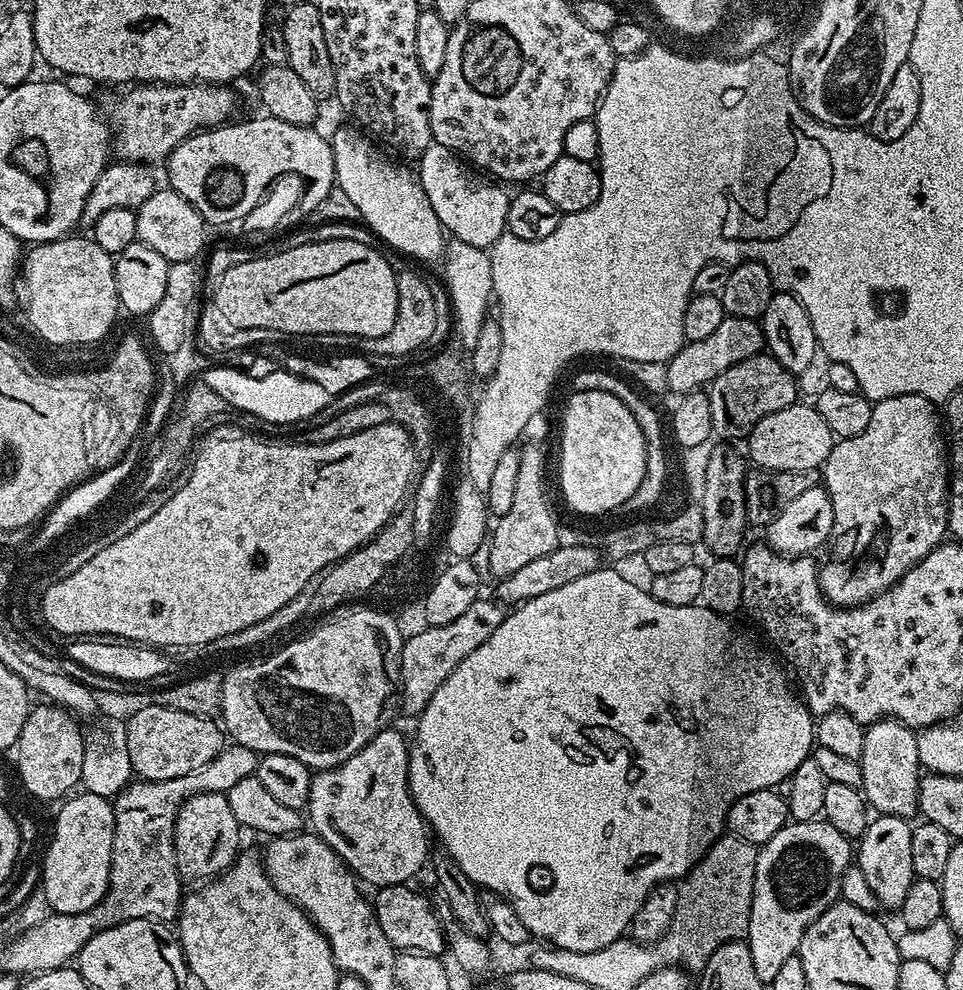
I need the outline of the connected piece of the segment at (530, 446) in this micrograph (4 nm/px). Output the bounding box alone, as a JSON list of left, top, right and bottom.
[487,412,561,578]

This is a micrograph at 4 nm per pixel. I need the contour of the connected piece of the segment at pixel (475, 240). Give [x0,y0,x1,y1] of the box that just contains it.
[418,142,510,250]

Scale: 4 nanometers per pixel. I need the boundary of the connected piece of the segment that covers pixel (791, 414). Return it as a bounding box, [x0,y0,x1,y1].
[747,402,834,471]

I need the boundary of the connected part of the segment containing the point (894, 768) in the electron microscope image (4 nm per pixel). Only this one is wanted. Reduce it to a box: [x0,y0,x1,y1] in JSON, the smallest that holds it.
[858,718,922,818]

